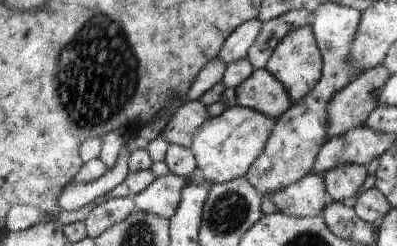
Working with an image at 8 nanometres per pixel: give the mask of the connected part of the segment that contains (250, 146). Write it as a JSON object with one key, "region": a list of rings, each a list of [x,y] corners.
{"region":[[[240,104],[226,109],[220,116],[211,117],[196,131],[191,146],[197,160],[198,173],[214,184],[244,178],[254,161],[265,152],[276,125],[277,119]]]}

